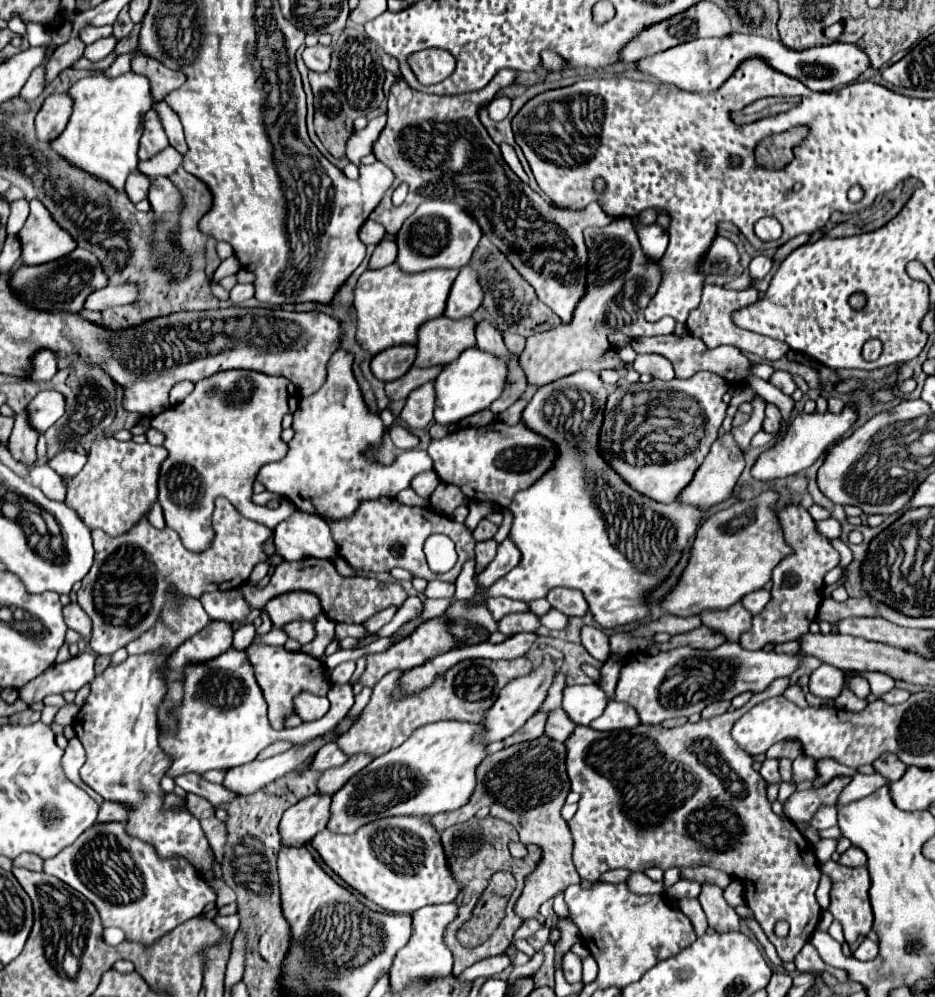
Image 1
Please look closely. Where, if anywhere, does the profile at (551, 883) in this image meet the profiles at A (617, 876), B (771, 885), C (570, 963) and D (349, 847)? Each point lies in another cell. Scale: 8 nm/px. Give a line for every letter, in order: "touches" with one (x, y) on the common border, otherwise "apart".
A: apart
B: touches (571, 851)
C: apart
D: touches (432, 826)

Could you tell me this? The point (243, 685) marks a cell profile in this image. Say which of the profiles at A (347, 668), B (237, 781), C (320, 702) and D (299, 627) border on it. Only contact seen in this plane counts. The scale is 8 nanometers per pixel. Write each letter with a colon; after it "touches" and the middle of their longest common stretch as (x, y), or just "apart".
A: touches (338, 683)
B: touches (312, 738)
C: touches (324, 714)
D: apart

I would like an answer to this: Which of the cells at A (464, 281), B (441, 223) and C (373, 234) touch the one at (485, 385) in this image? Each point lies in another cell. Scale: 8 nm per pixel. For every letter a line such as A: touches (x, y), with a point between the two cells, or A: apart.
A: apart
B: apart
C: apart

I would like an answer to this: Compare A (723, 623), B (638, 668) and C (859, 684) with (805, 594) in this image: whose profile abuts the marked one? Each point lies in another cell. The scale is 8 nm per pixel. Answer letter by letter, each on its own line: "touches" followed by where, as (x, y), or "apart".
A: touches (748, 630)
B: touches (749, 649)
C: apart

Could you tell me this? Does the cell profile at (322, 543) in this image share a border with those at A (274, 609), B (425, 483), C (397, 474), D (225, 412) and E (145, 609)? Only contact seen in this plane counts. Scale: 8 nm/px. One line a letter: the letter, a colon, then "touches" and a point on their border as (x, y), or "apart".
A: apart
B: apart
C: touches (311, 513)
D: touches (284, 519)
E: touches (280, 555)

